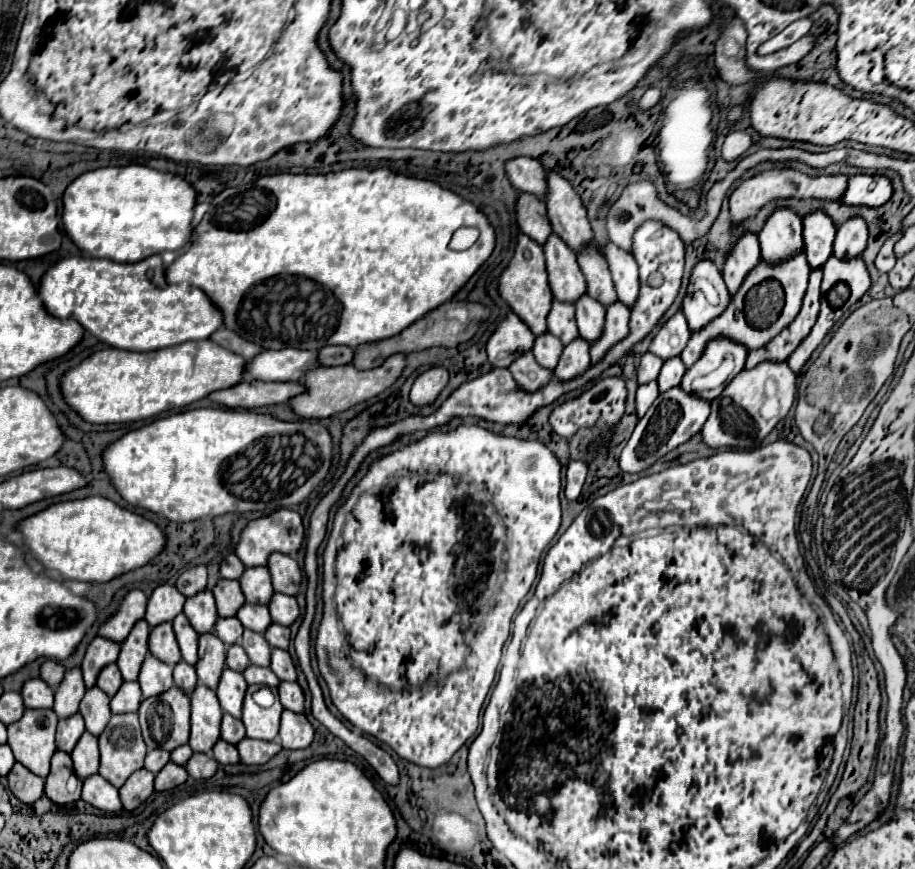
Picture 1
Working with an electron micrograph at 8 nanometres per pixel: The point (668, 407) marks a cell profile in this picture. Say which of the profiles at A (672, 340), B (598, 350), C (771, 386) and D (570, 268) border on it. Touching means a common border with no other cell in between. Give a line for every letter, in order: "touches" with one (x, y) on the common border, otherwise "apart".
A: apart
B: apart
C: touches (707, 418)
D: apart

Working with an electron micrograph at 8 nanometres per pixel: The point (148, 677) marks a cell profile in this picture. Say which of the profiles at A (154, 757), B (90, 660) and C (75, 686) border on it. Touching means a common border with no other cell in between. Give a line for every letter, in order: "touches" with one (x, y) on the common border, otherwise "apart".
A: apart
B: apart
C: apart

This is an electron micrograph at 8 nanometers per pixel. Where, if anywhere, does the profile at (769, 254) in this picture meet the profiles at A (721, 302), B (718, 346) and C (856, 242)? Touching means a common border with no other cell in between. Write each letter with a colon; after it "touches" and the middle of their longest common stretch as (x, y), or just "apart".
A: apart
B: apart
C: apart

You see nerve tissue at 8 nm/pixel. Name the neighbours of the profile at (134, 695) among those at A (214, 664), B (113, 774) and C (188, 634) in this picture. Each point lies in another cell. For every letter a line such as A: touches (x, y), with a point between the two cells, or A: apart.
A: apart
B: touches (125, 713)
C: apart

